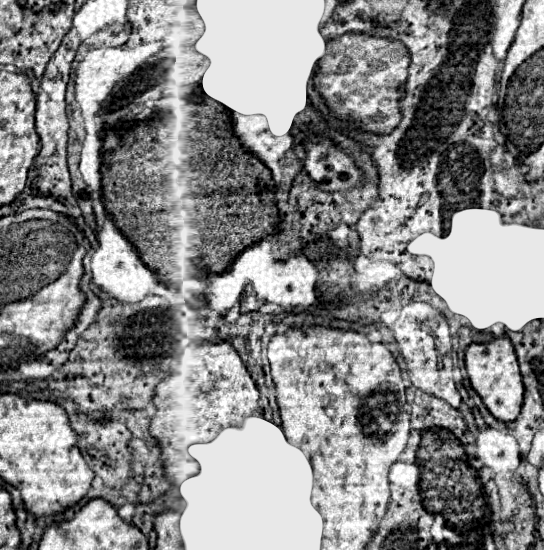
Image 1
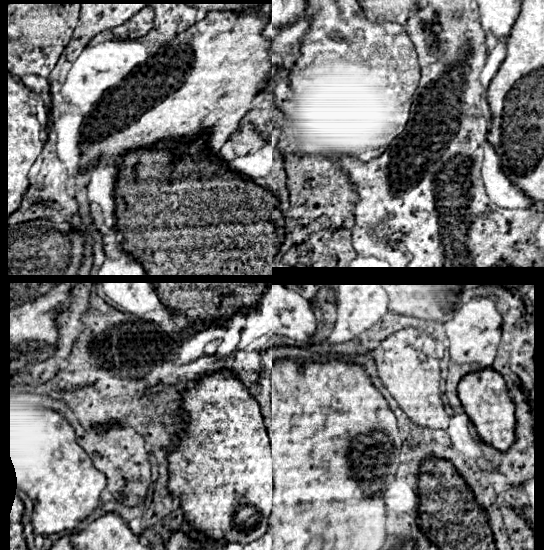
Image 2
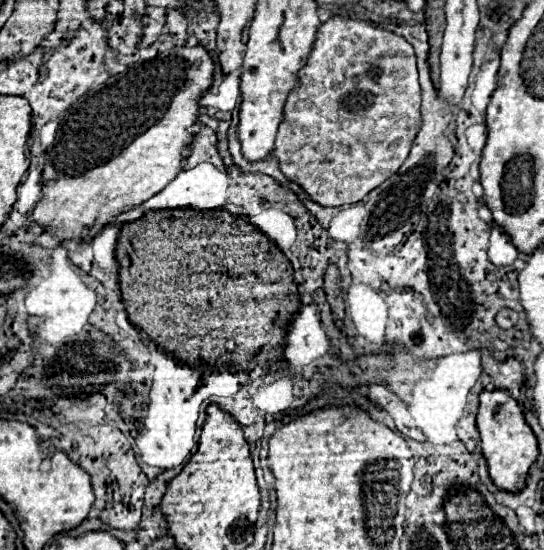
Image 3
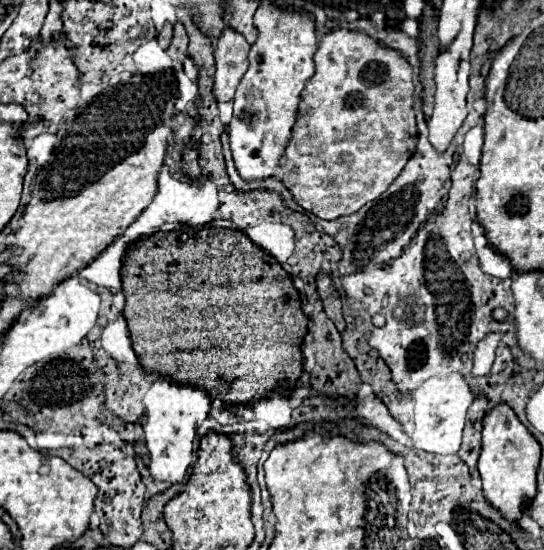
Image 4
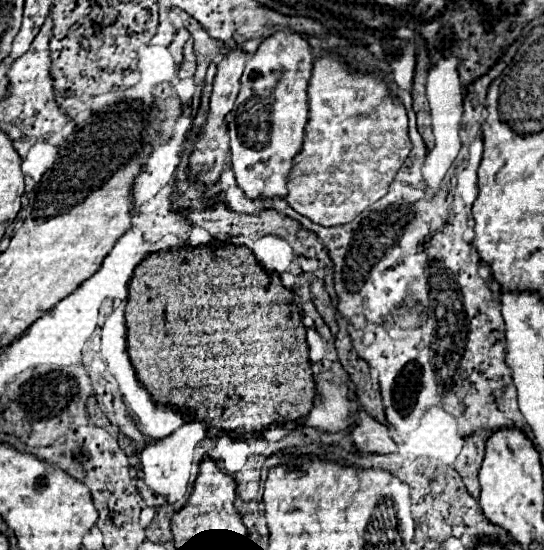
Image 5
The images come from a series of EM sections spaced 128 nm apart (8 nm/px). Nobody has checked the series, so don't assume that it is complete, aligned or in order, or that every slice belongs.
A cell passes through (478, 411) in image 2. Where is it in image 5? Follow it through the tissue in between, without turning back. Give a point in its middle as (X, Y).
(512, 488)

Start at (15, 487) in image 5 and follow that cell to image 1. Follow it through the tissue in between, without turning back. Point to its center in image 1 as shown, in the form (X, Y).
(29, 443)

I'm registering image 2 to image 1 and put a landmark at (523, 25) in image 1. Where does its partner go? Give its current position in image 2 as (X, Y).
(523, 24)

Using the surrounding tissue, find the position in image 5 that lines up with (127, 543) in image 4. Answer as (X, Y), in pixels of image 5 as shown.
(127, 543)

